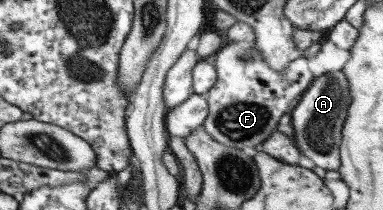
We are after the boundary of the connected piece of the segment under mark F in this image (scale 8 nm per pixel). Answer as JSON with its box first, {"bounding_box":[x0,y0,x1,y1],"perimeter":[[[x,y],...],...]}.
{"bounding_box":[201,41,312,149],"perimeter":[[[225,41],[214,53],[216,79],[207,91],[208,113],[201,128],[216,143],[243,149],[261,144],[276,130],[279,117],[285,113],[291,99],[308,88],[312,80],[307,57],[292,60],[284,70],[271,70],[255,47],[245,48],[239,43]]]}

